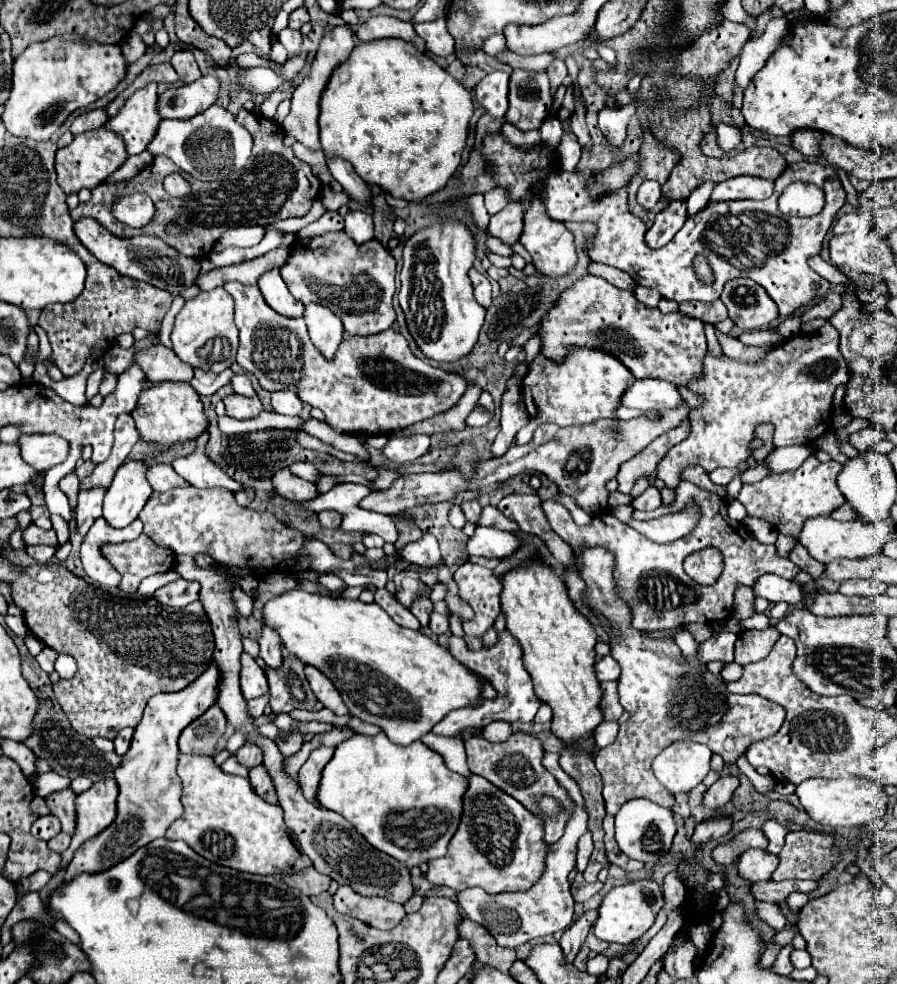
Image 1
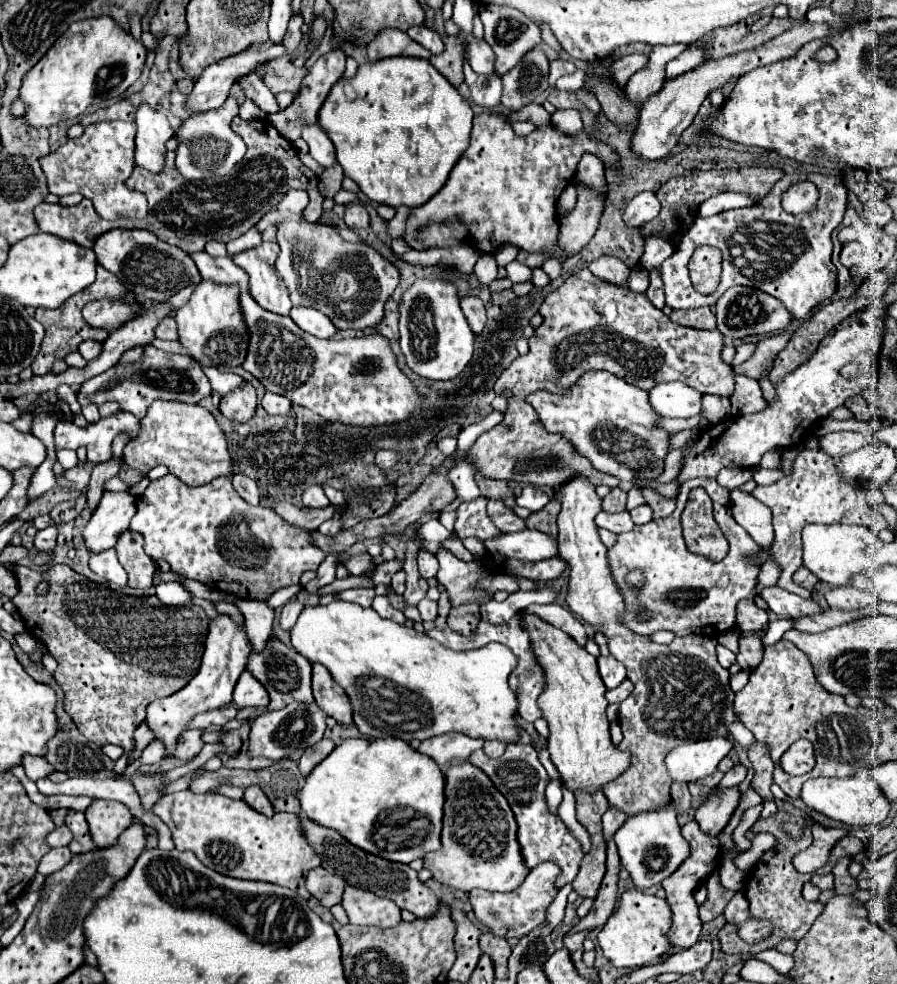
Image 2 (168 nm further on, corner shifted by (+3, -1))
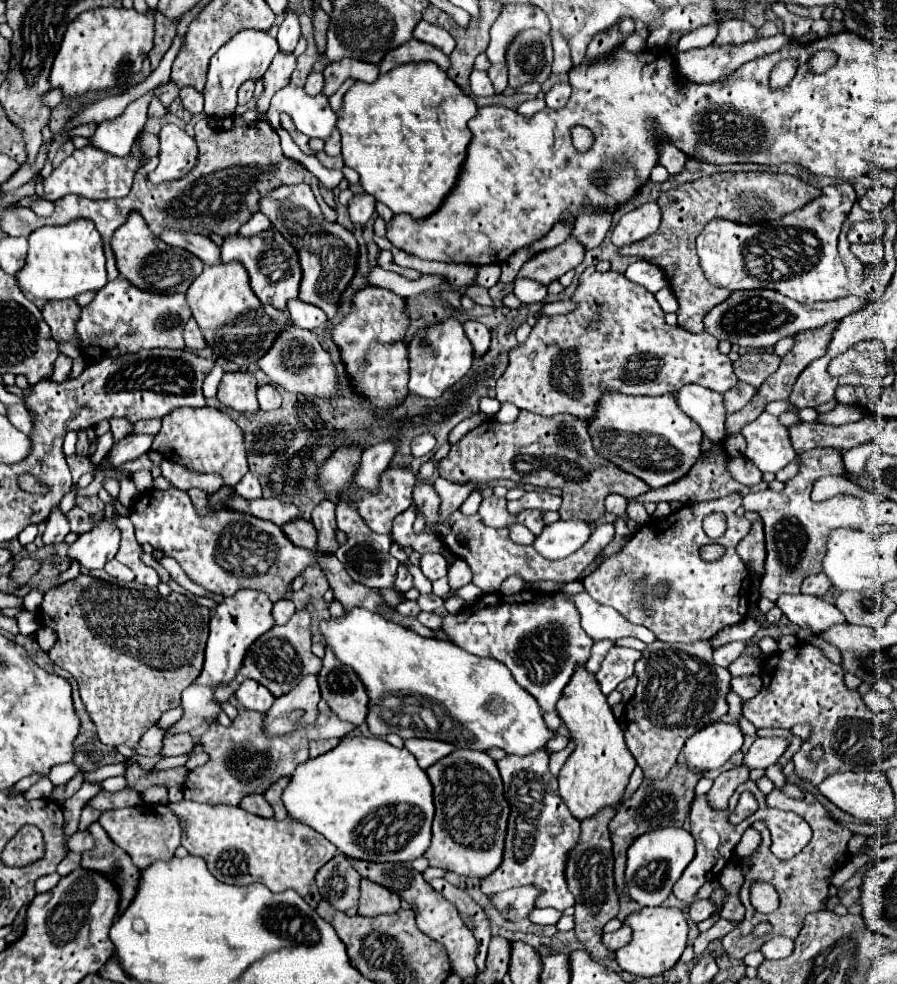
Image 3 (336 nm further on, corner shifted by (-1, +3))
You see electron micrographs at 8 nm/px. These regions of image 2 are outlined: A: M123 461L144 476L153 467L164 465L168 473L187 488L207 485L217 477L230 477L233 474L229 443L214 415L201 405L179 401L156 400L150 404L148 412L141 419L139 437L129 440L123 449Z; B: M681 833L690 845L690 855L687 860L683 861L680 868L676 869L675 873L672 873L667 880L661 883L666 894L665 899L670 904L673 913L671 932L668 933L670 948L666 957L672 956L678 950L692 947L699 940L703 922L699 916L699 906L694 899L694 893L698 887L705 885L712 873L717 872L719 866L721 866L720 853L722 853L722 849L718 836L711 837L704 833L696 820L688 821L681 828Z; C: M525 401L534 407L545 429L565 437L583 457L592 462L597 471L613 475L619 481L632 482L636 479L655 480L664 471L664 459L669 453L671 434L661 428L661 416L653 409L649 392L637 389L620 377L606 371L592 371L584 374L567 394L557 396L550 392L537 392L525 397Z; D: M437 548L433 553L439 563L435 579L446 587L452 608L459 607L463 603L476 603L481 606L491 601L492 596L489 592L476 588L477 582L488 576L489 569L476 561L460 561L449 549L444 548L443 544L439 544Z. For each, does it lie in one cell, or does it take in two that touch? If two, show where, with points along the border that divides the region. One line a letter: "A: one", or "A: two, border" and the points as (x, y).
A: one
B: one
C: one
D: one

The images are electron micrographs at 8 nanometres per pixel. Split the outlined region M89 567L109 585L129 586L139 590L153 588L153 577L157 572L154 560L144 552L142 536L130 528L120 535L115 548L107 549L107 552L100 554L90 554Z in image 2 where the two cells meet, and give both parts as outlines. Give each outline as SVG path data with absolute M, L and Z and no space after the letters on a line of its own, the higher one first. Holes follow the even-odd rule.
M128 528L116 542L115 551L118 562L127 571L127 586L139 590L154 587L153 577L157 570L154 560L144 552L140 534Z
M115 548L107 549L107 552L100 554L90 554L89 567L109 585L127 586L127 571L118 562Z

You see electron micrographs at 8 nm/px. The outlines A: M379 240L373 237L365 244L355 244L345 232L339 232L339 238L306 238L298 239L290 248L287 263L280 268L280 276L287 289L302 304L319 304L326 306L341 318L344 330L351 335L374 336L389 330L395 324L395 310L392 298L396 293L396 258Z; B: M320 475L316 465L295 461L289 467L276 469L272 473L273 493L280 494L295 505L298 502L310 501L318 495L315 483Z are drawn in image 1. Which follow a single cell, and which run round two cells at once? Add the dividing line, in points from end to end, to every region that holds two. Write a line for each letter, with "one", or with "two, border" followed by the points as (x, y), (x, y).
A: one
B: two, border (289, 467), (296, 475), (314, 483)

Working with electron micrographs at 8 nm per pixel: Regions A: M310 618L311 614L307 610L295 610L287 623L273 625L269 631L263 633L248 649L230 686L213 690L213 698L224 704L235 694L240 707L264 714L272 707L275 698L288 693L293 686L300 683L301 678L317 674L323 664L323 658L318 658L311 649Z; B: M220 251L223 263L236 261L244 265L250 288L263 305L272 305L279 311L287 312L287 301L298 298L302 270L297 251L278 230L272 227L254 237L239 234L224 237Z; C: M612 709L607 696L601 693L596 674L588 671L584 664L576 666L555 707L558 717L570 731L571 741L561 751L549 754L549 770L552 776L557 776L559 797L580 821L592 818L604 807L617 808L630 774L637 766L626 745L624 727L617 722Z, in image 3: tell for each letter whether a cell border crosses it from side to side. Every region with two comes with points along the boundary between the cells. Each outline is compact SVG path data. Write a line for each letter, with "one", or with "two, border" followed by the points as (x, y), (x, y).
A: two, border (235, 693), (237, 687), (246, 678), (251, 678), (257, 680), (275, 697)
B: one
C: two, border (571, 739), (573, 747), (557, 776)

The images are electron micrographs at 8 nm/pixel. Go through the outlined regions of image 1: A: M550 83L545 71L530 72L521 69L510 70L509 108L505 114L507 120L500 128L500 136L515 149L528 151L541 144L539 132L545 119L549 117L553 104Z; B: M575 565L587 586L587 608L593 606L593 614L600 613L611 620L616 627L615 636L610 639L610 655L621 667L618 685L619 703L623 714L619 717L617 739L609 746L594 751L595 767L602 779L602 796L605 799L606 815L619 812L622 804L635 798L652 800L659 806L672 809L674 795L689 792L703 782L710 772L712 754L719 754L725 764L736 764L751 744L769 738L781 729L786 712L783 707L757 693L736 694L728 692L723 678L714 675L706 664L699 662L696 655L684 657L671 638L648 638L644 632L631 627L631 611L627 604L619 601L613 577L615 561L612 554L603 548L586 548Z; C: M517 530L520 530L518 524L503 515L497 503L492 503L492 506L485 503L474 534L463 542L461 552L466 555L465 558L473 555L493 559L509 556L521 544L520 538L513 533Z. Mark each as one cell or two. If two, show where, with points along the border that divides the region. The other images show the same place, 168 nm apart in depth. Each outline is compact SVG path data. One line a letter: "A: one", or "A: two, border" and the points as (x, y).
A: two, border (506, 122), (508, 121), (521, 131), (538, 130)
B: two, border (712, 753), (704, 743), (680, 740), (667, 745), (652, 760), (654, 777), (674, 794)
C: two, border (478, 525), (510, 530), (512, 532)

